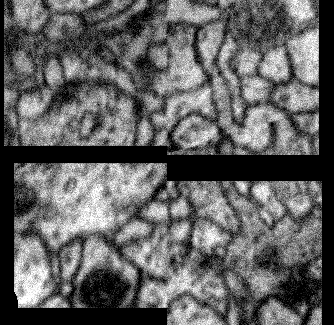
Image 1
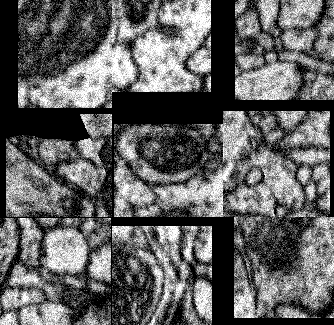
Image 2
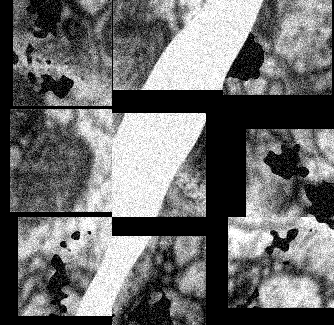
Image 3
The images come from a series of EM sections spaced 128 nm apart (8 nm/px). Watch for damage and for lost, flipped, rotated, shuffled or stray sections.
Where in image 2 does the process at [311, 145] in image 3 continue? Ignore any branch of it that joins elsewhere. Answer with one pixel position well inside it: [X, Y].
[121, 67]

